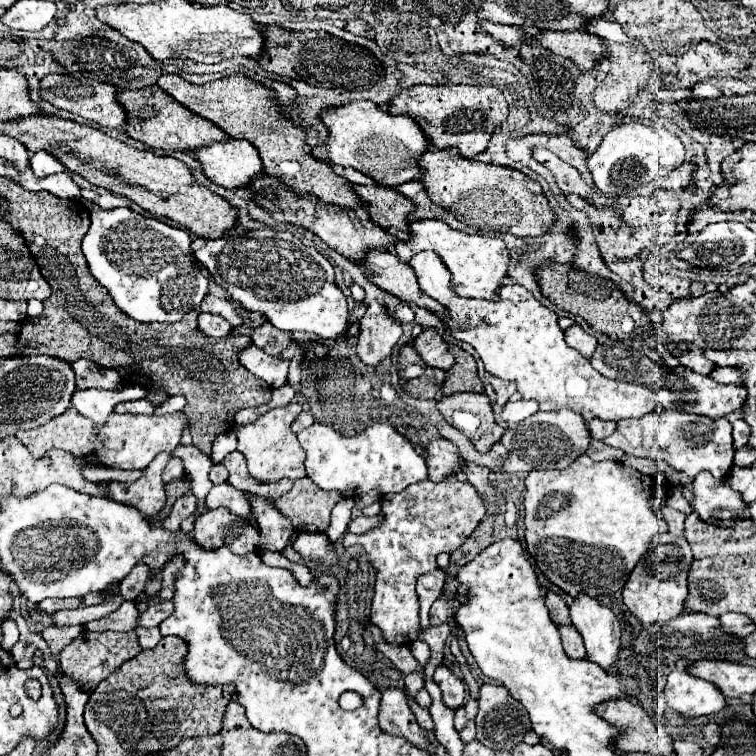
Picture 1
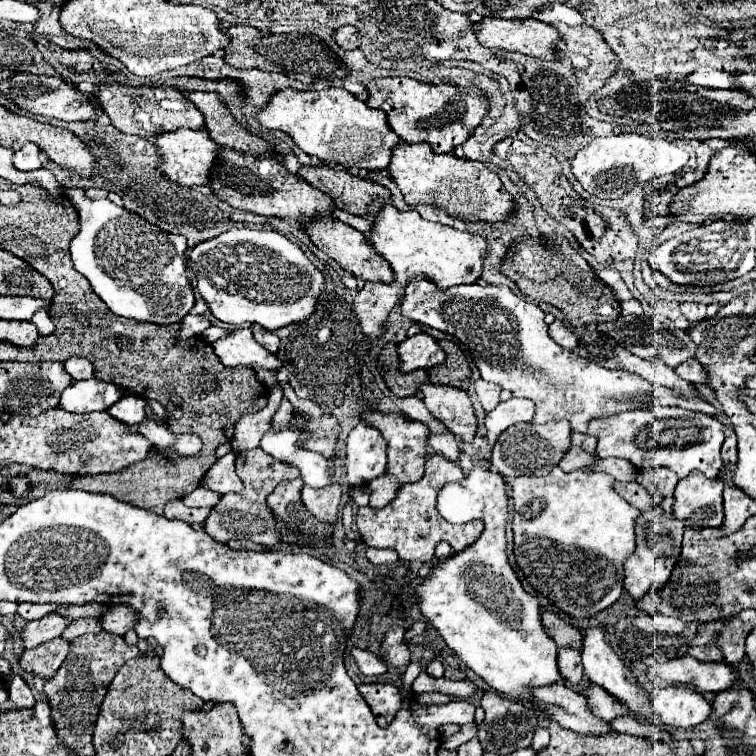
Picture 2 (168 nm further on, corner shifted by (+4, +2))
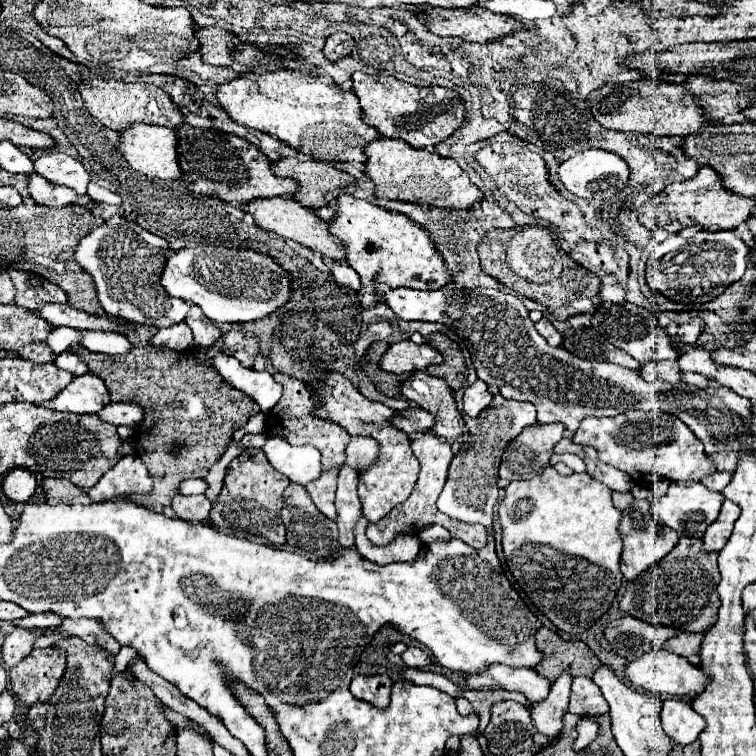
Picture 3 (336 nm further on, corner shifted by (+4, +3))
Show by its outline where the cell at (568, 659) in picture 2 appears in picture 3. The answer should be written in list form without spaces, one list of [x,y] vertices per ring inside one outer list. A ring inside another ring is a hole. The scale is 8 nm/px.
[[[567,671],[561,673],[559,681],[553,683],[549,697],[531,709],[537,731],[553,737],[563,729],[563,715],[567,713],[571,681],[573,681],[573,677]]]

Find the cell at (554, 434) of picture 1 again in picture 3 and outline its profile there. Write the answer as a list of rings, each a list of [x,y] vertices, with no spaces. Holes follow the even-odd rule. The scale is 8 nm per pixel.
[[[535,425],[523,429],[515,441],[511,441],[501,457],[499,477],[513,479],[531,479],[549,465],[549,457],[553,455],[553,447],[563,437],[563,425]]]

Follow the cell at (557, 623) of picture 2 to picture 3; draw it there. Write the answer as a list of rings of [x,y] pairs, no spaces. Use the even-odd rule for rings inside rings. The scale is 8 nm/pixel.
[[[541,627],[535,633],[537,649],[543,653],[543,663],[535,665],[535,671],[547,681],[555,683],[559,673],[569,671],[573,677],[593,677],[595,667],[599,667],[599,659],[583,641],[565,641],[559,633]]]

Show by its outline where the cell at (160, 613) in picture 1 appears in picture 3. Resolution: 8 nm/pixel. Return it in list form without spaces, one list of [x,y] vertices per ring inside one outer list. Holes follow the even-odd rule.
[[[63,619],[63,623],[59,627],[53,629],[45,629],[43,635],[51,635],[51,633],[61,633],[61,635],[73,635],[79,637],[83,641],[87,641],[89,645],[99,645],[101,649],[109,651],[111,655],[117,655],[121,645],[115,643],[111,639],[109,633],[103,631],[99,621],[91,621],[91,619]]]

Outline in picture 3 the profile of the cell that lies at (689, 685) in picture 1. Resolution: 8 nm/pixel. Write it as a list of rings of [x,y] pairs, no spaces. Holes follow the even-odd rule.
[[[663,701],[663,729],[681,747],[693,743],[705,729],[705,719],[685,701]]]

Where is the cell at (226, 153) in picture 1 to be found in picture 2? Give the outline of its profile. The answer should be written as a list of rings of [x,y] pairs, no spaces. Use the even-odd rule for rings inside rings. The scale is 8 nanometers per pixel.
[[[181,128],[181,130],[157,136],[155,146],[163,158],[163,164],[161,164],[163,174],[181,186],[205,186],[211,180],[211,166],[215,164],[215,158],[219,158],[219,150],[223,150],[213,142],[207,130],[201,132],[201,130],[189,130],[189,128]]]

